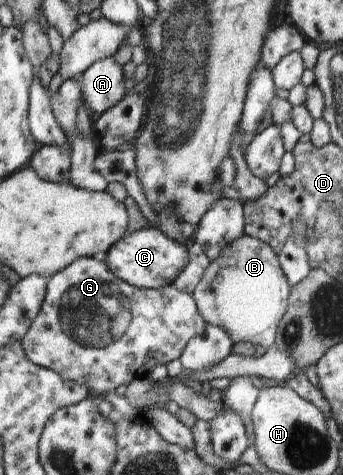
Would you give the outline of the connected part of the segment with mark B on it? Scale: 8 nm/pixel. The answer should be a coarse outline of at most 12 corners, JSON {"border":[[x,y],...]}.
{"border":[[244,235],[191,295],[233,343],[267,349],[291,286],[271,246]]}

